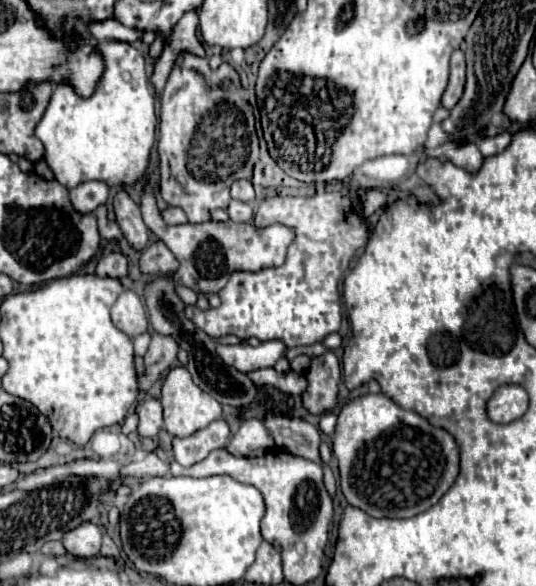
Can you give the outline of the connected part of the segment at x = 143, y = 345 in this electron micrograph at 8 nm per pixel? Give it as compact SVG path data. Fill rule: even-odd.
M145 332L145 334L139 334L137 338L133 338L133 344L135 344L135 354L137 356L143 356L149 348L149 342L151 342L151 334Z

